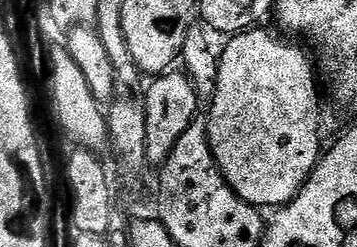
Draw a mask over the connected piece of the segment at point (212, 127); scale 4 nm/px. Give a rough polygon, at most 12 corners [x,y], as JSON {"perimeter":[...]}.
{"perimeter":[[266,26],[221,49],[208,142],[259,210],[324,151],[311,53]]}

